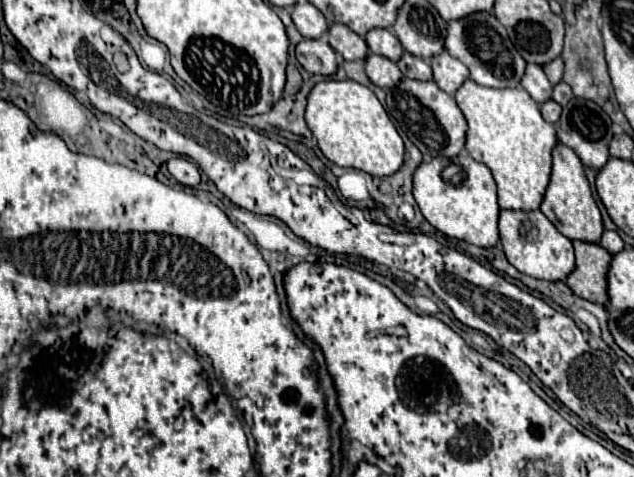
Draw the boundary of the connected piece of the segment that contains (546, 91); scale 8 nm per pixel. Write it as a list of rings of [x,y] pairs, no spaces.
[[[527,63],[525,67],[525,75],[521,79],[523,89],[535,99],[535,103],[545,103],[547,99],[551,99],[551,83],[543,73],[543,67],[537,67],[537,63]]]

